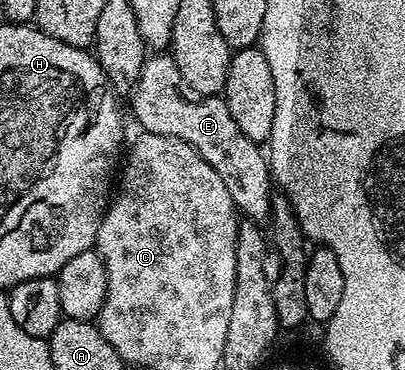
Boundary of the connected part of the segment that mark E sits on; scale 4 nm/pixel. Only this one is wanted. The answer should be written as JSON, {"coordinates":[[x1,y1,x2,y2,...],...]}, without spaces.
{"coordinates":[[146,56,145,66,141,68,137,84,131,90,133,113,142,125,140,128,146,133,183,139,183,143,190,145,200,157,211,163,211,167,215,167,215,171,223,174,233,202,237,204,238,214,264,226,273,212,275,196,268,156,260,144,241,132,231,117,224,96,194,99,183,92,180,79,172,56]]}

